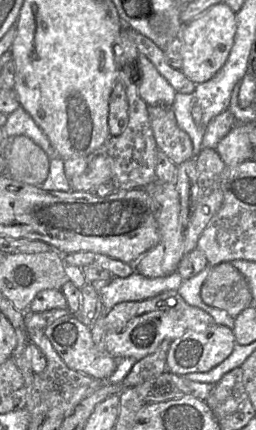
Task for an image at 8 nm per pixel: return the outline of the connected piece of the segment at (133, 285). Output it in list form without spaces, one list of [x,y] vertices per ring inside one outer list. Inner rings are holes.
[[[134,271],[128,277],[114,277],[109,285],[99,291],[99,295],[105,312],[108,312],[121,302],[141,301],[165,291],[177,291],[182,281],[177,271],[156,278],[148,278]]]

